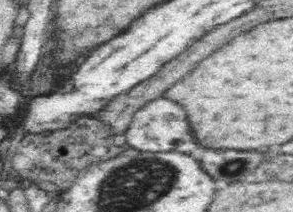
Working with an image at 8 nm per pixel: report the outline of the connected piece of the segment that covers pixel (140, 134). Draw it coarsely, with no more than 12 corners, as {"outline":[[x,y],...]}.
{"outline":[[155,99],[135,112],[126,145],[147,153],[203,149],[185,107]]}

